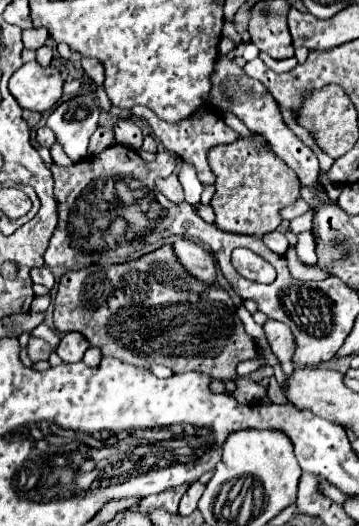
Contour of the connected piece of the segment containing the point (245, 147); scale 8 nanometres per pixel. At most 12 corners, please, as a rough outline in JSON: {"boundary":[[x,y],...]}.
{"boundary":[[246,138],[208,154],[214,224],[262,236],[298,178]]}

